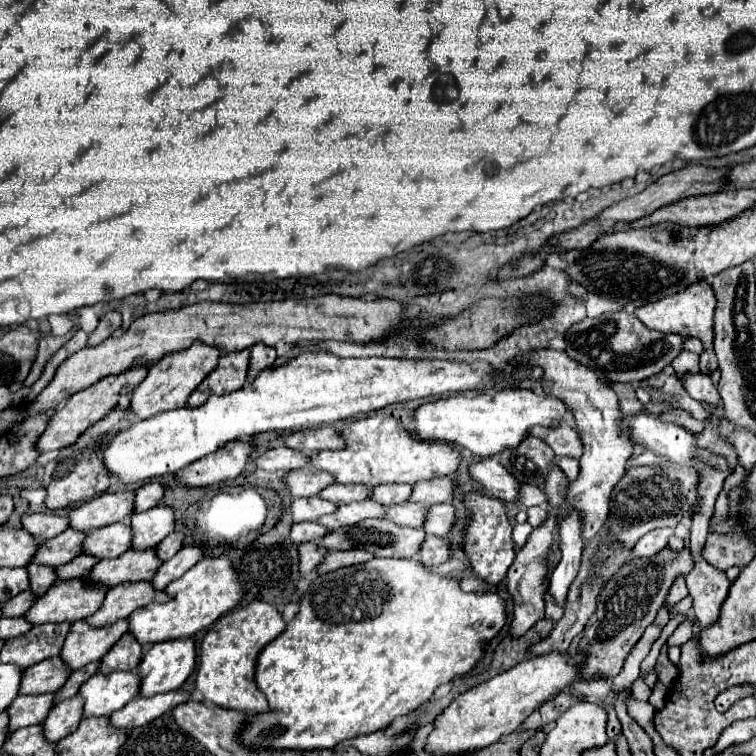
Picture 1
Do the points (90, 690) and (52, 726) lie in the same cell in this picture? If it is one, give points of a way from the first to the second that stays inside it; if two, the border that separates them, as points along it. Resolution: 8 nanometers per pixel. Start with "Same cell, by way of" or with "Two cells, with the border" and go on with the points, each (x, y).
Two cells, with the border (77, 694), (79, 697), (82, 697), (84, 699), (84, 717)

